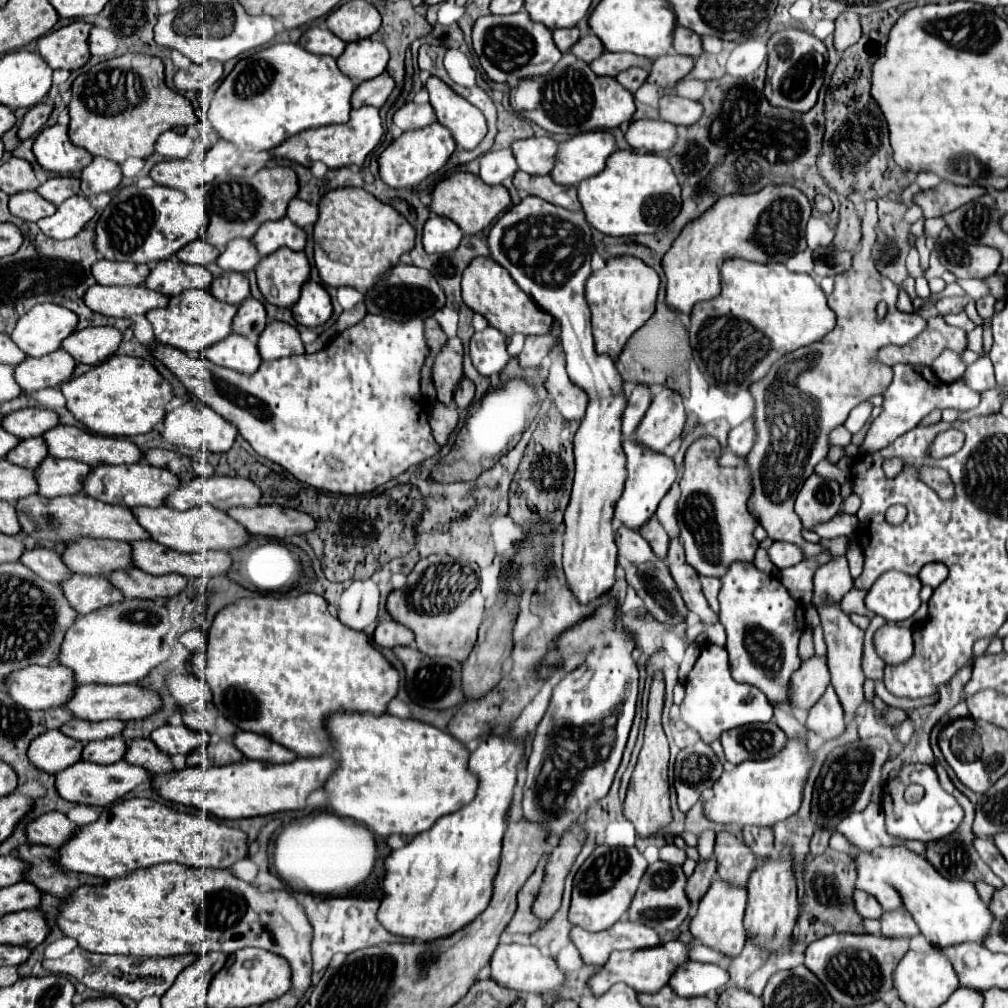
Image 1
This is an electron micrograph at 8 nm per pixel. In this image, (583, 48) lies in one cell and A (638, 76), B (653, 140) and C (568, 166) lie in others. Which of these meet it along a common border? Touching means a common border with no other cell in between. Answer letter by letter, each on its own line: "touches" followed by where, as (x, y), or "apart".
A: apart
B: apart
C: apart

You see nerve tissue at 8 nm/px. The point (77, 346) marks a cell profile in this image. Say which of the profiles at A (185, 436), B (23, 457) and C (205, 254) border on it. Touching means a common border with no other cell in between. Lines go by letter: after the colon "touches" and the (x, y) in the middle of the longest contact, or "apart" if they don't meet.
A: apart
B: apart
C: apart

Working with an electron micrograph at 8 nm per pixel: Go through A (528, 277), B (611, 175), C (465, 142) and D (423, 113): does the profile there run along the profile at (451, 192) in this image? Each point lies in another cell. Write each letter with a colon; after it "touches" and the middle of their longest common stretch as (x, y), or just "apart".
A: touches (501, 215)
B: apart
C: apart
D: apart

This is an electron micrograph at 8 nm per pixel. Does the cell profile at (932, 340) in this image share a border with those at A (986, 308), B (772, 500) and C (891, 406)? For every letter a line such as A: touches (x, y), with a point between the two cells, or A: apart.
A: apart
B: touches (919, 335)
C: touches (912, 364)

